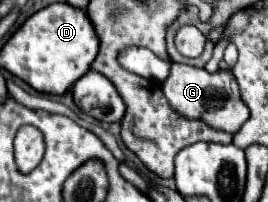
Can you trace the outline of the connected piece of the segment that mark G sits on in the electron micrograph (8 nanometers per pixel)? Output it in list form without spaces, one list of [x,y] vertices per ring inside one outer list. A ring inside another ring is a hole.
[[[173,63],[169,77],[161,83],[161,91],[165,93],[169,105],[183,117],[203,119],[211,127],[227,133],[237,133],[241,125],[249,119],[249,109],[239,97],[239,85],[231,71],[219,69],[215,73],[209,73],[207,69]],[[223,99],[225,99],[225,105],[223,105]]]

